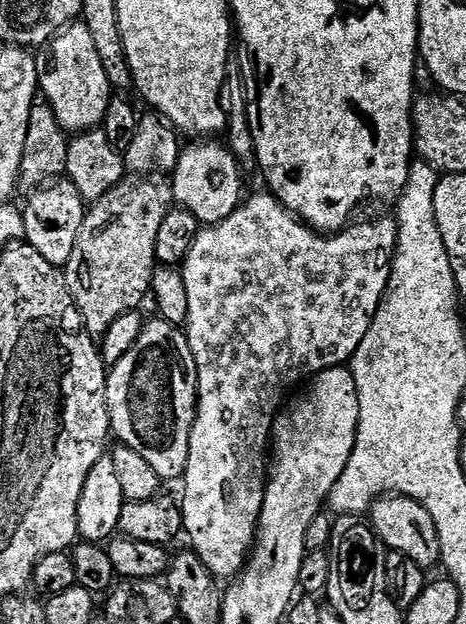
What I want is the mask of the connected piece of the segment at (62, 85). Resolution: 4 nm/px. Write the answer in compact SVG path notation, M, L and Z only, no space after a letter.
M70 22L37 54L37 85L66 132L84 132L100 127L107 112L111 87L85 22Z

